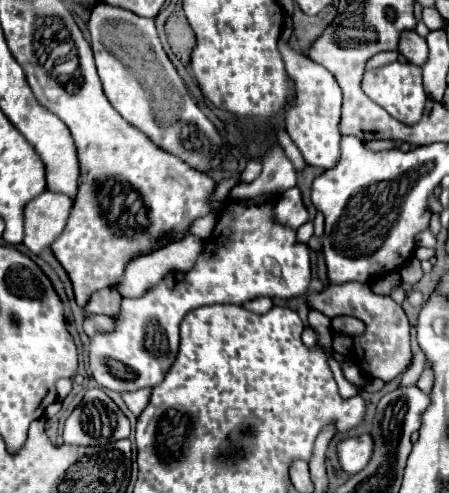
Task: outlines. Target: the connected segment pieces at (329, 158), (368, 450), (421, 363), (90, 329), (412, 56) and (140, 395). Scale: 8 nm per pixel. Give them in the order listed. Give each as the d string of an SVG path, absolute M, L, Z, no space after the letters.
M280 40L278 50L286 64L288 74L296 82L296 98L292 108L286 110L286 130L290 132L292 142L300 148L306 162L320 168L332 168L332 164L340 158L340 106L342 92L336 84L336 78L320 64L312 62L308 56L296 52L288 42Z
M370 434L352 436L338 444L340 466L348 474L356 474L356 472L364 470L366 464L370 462L372 454L374 454L374 440Z
M421 349L414 355L412 365L404 374L400 386L411 386L416 384L422 372L426 368L426 357Z
M90 316L84 320L84 332L92 338L98 332L110 332L116 326L116 320L110 316Z
M406 30L400 36L400 48L398 48L410 64L424 66L428 60L428 44L422 36L418 36L414 30Z
M150 388L136 390L136 392L124 392L122 398L124 398L126 406L130 408L130 412L134 416L140 416L144 412L144 408L148 406L148 402L150 402Z

